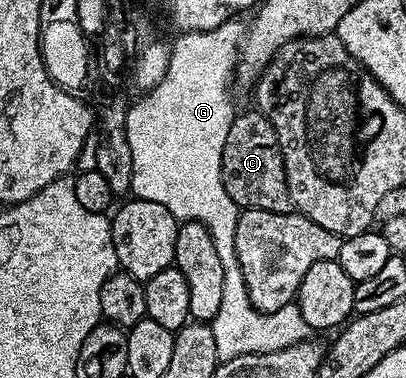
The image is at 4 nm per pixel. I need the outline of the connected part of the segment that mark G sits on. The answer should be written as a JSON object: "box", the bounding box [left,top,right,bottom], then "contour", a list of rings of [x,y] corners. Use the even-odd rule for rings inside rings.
{"box":[126,18,312,361],"contour":[[[231,18],[210,30],[175,35],[175,40],[170,44],[170,61],[164,78],[156,87],[142,94],[134,105],[126,108],[128,146],[132,146],[133,195],[148,202],[160,202],[160,206],[169,210],[179,222],[200,222],[212,234],[212,242],[216,242],[216,254],[220,254],[220,263],[224,265],[224,299],[220,302],[220,310],[212,321],[219,361],[229,360],[231,356],[242,356],[248,350],[273,349],[276,344],[274,320],[282,320],[280,338],[306,338],[312,332],[304,322],[297,303],[285,304],[282,314],[274,312],[274,318],[266,318],[266,312],[254,308],[244,286],[240,262],[236,258],[236,226],[240,209],[232,202],[228,190],[224,190],[222,151],[236,115],[236,107],[234,108],[233,102],[230,101],[230,79],[235,79],[242,37],[246,35],[247,25],[241,24],[240,21],[241,19]]]}

